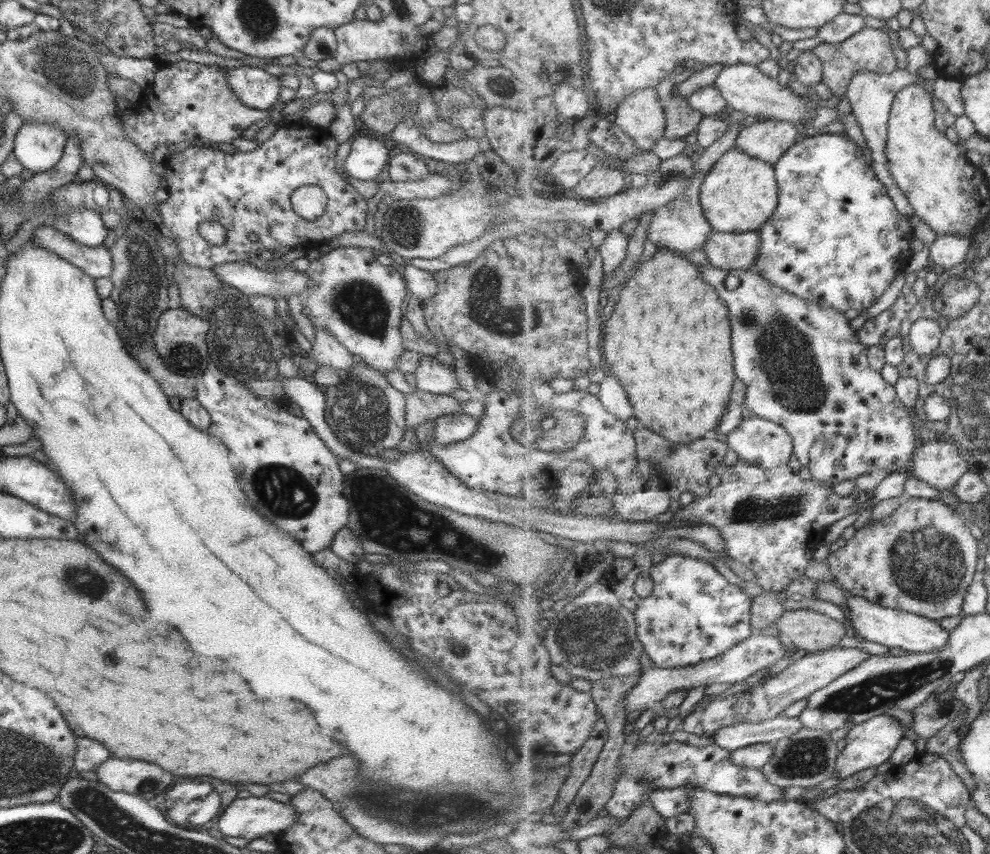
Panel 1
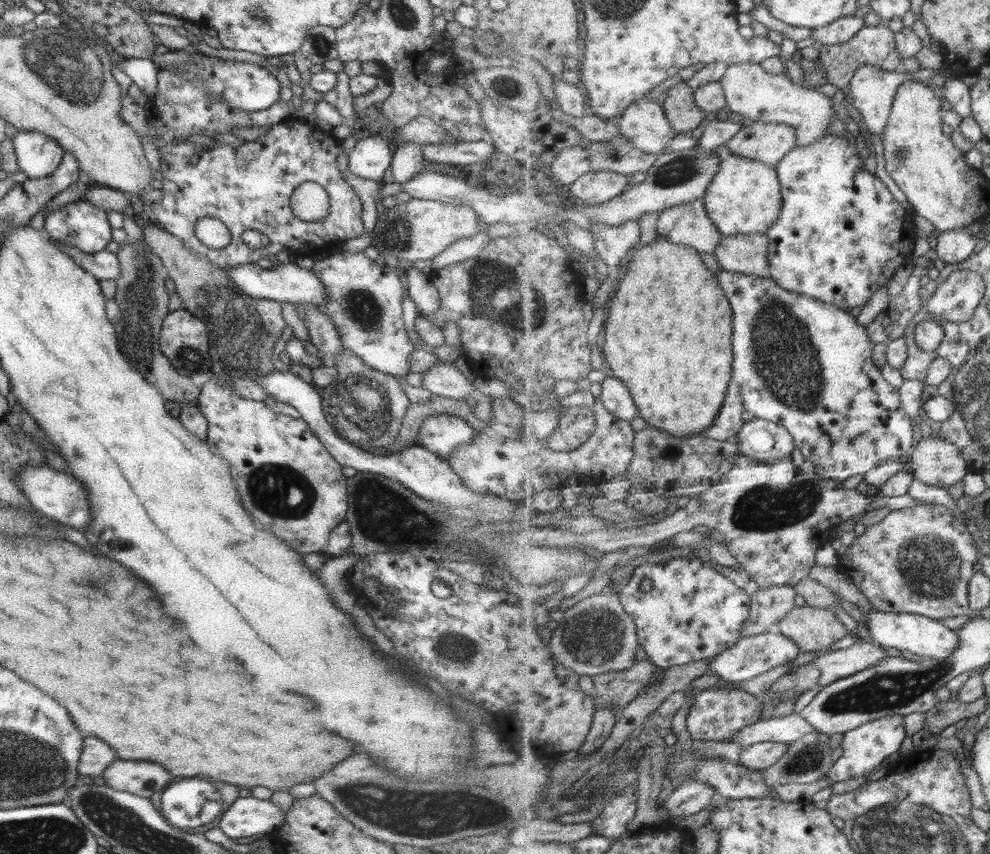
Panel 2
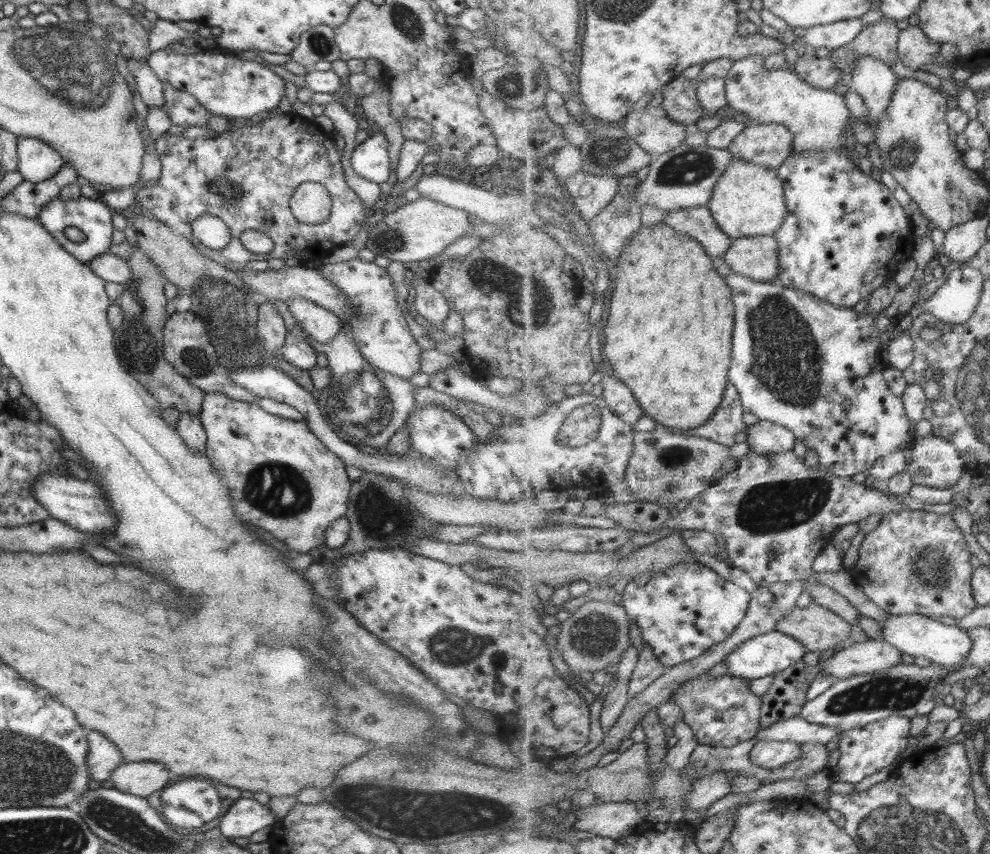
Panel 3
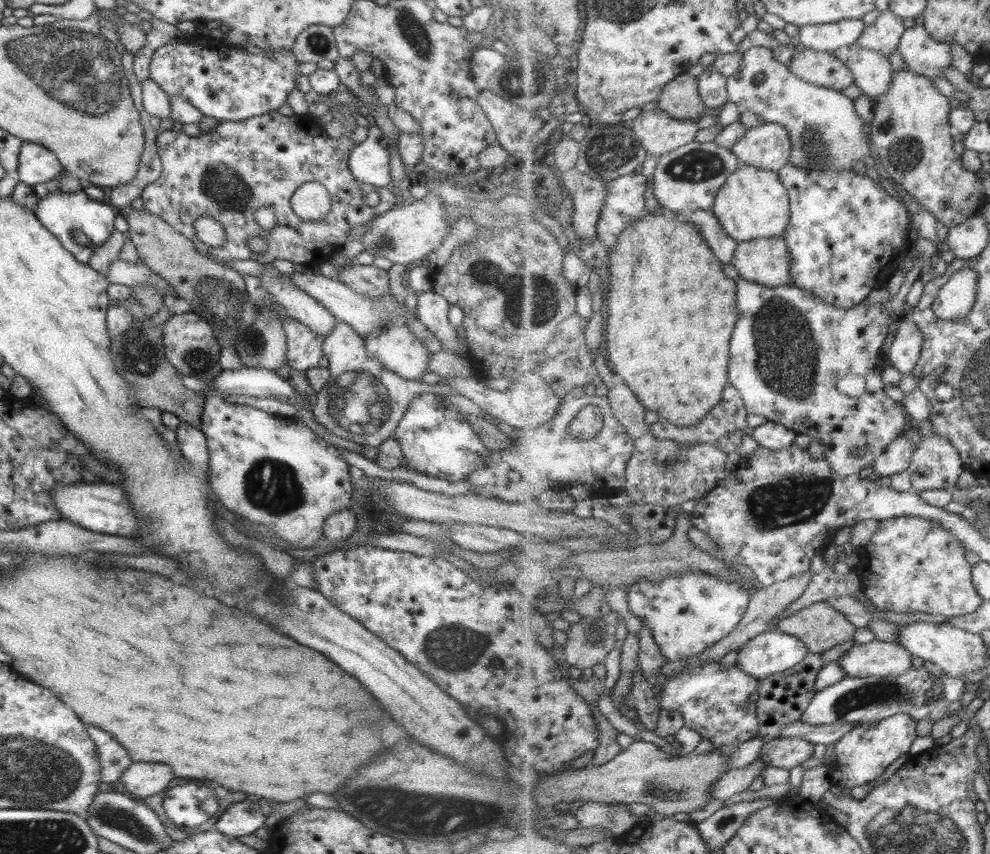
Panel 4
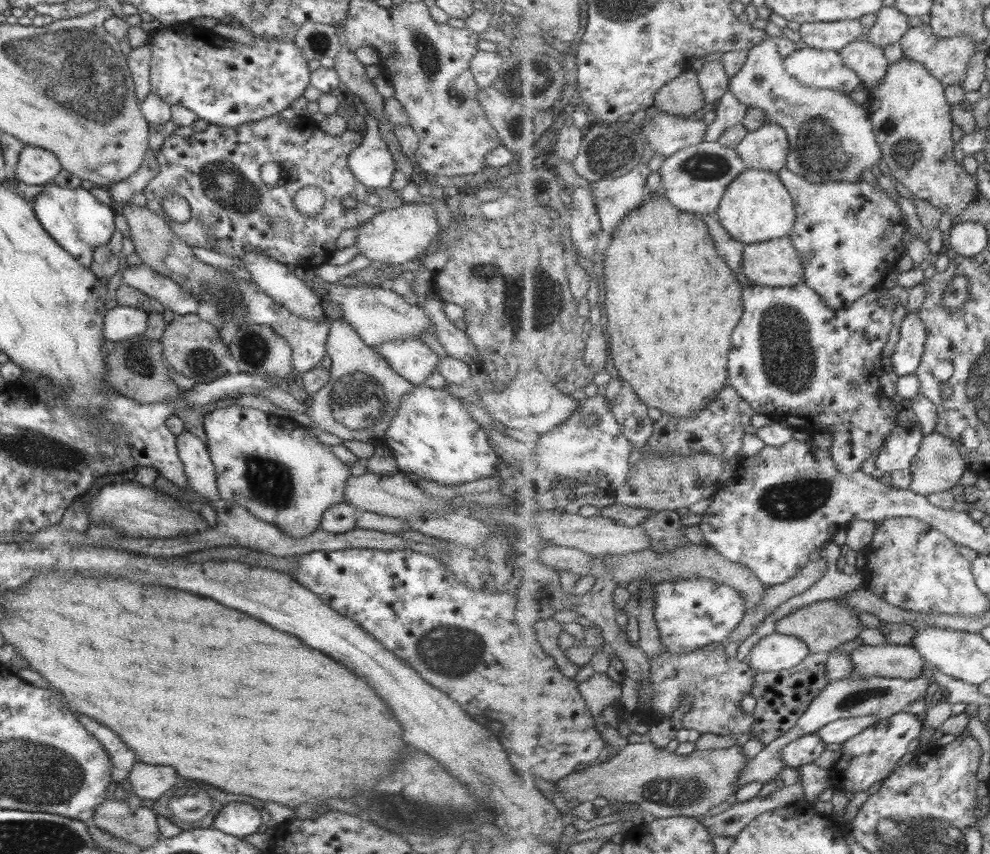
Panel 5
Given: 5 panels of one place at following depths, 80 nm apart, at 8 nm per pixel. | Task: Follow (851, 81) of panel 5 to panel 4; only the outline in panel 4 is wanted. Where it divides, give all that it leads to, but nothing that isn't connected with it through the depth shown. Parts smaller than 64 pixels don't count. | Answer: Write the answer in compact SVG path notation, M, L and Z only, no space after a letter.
M805 49L797 52L787 64L801 80L823 88L841 91L854 84L853 72L833 52Z

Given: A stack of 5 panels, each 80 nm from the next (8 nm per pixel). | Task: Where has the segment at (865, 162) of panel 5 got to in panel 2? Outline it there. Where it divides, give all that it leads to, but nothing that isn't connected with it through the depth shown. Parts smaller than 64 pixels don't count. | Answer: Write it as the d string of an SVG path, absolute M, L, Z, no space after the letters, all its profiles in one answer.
M747 62L734 65L726 70L720 80L724 95L733 113L742 115L745 122L763 121L791 125L796 130L797 145L809 146L822 139L827 132L829 122L841 111L833 110L833 100L813 87L803 87L793 83L786 73L770 74L759 62Z

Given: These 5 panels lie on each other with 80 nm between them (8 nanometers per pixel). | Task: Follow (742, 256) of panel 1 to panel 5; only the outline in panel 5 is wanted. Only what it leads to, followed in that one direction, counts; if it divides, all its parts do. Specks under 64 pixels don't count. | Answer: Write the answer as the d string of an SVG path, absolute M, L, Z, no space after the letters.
M789 236L746 244L742 267L755 285L788 287L804 282L804 260Z

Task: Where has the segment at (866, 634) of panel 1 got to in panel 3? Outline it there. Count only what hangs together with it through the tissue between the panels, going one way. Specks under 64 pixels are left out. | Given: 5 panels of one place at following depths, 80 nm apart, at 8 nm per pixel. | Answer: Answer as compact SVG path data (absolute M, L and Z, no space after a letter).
M891 615L882 625L883 640L896 646L901 652L914 656L923 656L933 663L960 670L968 666L968 658L974 647L972 636L959 625L947 625L925 615Z

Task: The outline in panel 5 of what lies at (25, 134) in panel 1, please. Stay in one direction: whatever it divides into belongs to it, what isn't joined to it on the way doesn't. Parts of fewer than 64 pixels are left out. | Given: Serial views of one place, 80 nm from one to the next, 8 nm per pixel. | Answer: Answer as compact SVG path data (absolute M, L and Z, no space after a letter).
M24 145L18 156L13 181L29 186L45 186L52 182L60 169L54 154L39 147Z

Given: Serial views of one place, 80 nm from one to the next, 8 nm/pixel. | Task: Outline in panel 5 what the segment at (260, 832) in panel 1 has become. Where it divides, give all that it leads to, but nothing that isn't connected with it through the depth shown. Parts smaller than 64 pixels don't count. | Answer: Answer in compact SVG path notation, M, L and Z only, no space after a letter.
M227 804L210 826L225 834L242 838L247 834L255 834L257 826L261 824L259 812L249 804Z

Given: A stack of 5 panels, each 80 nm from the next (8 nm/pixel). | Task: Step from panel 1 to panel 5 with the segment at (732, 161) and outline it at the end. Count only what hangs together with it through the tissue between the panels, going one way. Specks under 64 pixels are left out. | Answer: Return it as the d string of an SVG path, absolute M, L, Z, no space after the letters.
M747 168L728 184L724 195L716 214L735 240L751 244L791 236L797 220L796 201L778 173Z

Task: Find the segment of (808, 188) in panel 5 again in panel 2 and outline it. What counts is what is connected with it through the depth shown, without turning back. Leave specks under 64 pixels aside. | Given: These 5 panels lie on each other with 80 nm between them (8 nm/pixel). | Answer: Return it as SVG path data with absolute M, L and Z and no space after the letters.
M825 135L822 139L819 139L815 144L809 146L797 145L791 152L788 152L787 156L776 166L778 177L780 180L783 200L783 208L781 209L779 218L776 223L769 228L765 234L770 238L770 245L768 248L769 259L769 276L781 285L785 290L791 292L799 292L805 296L816 298L827 303L835 303L839 308L843 308L847 311L851 308L863 308L871 296L886 286L887 282L895 276L895 272L899 272L899 269L907 264L911 264L911 258L913 258L913 246L916 245L916 229L913 224L913 214L909 213L897 200L895 196L887 190L887 186L876 176L875 173L869 172L865 168L861 156L859 156L859 150L857 146L851 142L848 142L845 138L839 136Z

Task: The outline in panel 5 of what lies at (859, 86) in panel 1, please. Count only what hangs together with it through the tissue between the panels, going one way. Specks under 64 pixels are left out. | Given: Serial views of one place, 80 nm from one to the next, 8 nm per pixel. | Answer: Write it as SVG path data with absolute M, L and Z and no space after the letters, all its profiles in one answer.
M865 38L849 44L841 51L844 63L862 78L863 85L869 90L878 86L888 73L890 63L883 53L883 49Z

